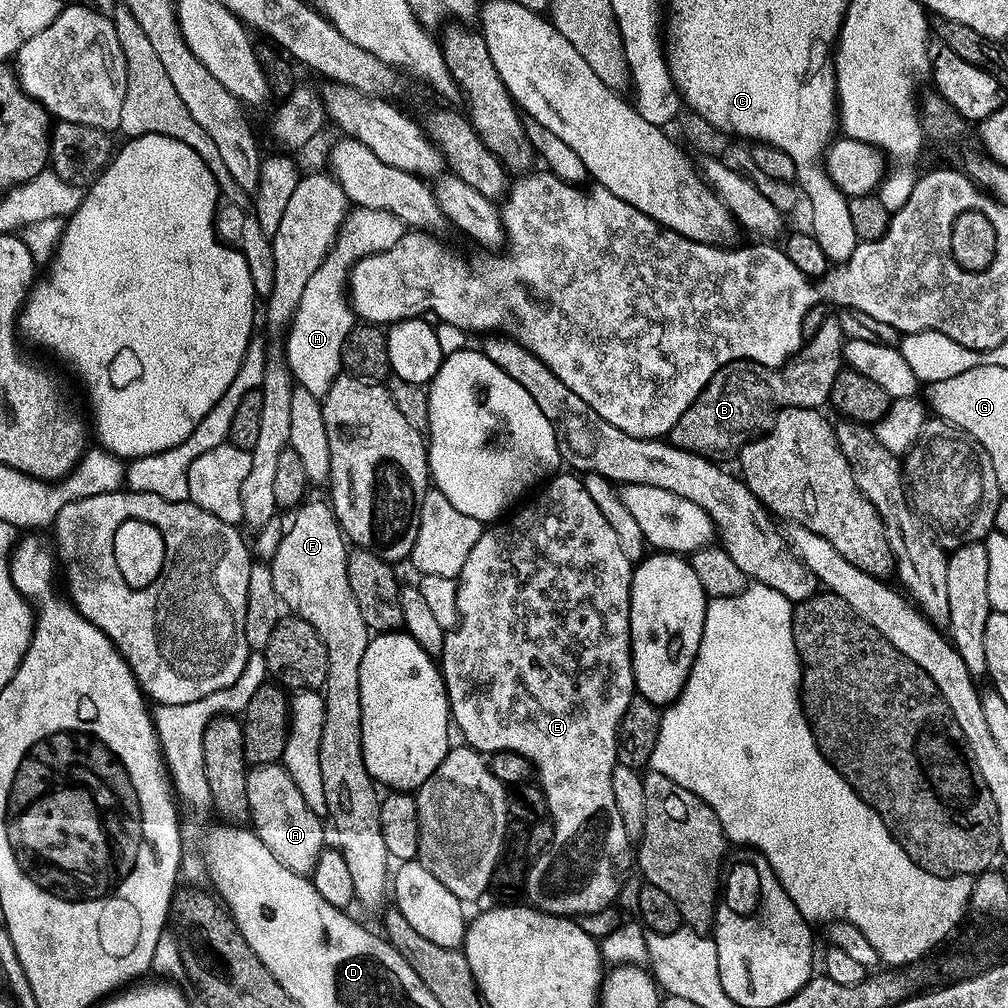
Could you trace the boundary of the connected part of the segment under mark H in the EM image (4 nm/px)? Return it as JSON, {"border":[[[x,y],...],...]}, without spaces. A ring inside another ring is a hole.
{"border":[[[353,207],[344,217],[344,224],[340,227],[340,234],[332,244],[331,250],[328,251],[328,257],[322,262],[322,266],[318,266],[318,270],[314,270],[314,274],[310,274],[310,282],[306,282],[306,290],[302,290],[302,302],[291,324],[288,325],[286,333],[288,341],[285,342],[284,349],[282,349],[282,355],[288,362],[288,371],[291,372],[293,381],[299,387],[310,390],[310,394],[323,398],[342,372],[340,362],[342,342],[346,342],[346,334],[350,334],[354,326],[354,313],[349,293],[346,291],[352,267],[367,256],[389,252],[404,237],[405,231],[406,225],[386,210]]]}

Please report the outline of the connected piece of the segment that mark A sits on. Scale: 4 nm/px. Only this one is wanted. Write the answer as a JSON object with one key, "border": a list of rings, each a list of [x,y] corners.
{"border":[[[283,763],[257,764],[249,771],[246,782],[246,798],[248,799],[248,814],[251,827],[266,846],[270,846],[273,854],[290,870],[294,870],[299,876],[311,877],[315,870],[315,864],[319,860],[320,853],[325,850],[324,824],[325,821],[310,806],[306,806],[306,798],[294,786],[294,778],[284,768]]]}

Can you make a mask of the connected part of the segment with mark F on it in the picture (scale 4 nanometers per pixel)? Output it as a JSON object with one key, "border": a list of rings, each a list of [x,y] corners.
{"border":[[[316,500],[313,504],[304,502],[295,509],[296,517],[292,525],[284,532],[284,537],[276,544],[276,553],[270,557],[274,590],[278,590],[280,603],[289,613],[301,616],[316,633],[328,651],[328,677],[322,692],[326,722],[322,722],[322,787],[326,790],[327,819],[332,820],[336,827],[338,849],[346,858],[346,866],[350,866],[350,874],[354,874],[354,894],[356,904],[364,908],[379,909],[390,896],[390,857],[388,847],[382,838],[380,825],[381,793],[372,775],[366,770],[366,762],[362,758],[362,702],[358,686],[358,670],[362,666],[362,654],[370,639],[370,629],[362,622],[362,613],[358,610],[358,602],[354,602],[354,594],[350,594],[350,578],[348,577],[348,553],[344,548],[346,537],[336,521],[336,513],[327,503]]]}

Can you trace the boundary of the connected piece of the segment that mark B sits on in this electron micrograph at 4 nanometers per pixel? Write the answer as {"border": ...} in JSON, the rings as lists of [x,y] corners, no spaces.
{"border":[[[825,315],[818,332],[801,347],[798,358],[783,365],[782,370],[751,362],[736,362],[720,369],[715,376],[708,377],[707,386],[672,427],[671,443],[710,458],[717,455],[715,452],[735,453],[748,443],[763,416],[771,417],[782,408],[823,409],[832,395],[834,378],[842,370],[845,341],[839,318]]]}

